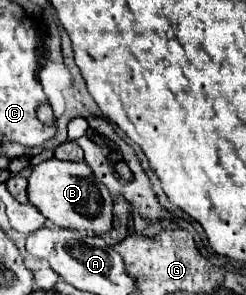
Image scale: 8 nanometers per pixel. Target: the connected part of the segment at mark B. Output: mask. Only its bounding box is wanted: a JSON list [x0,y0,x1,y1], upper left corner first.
[27,159,113,235]

